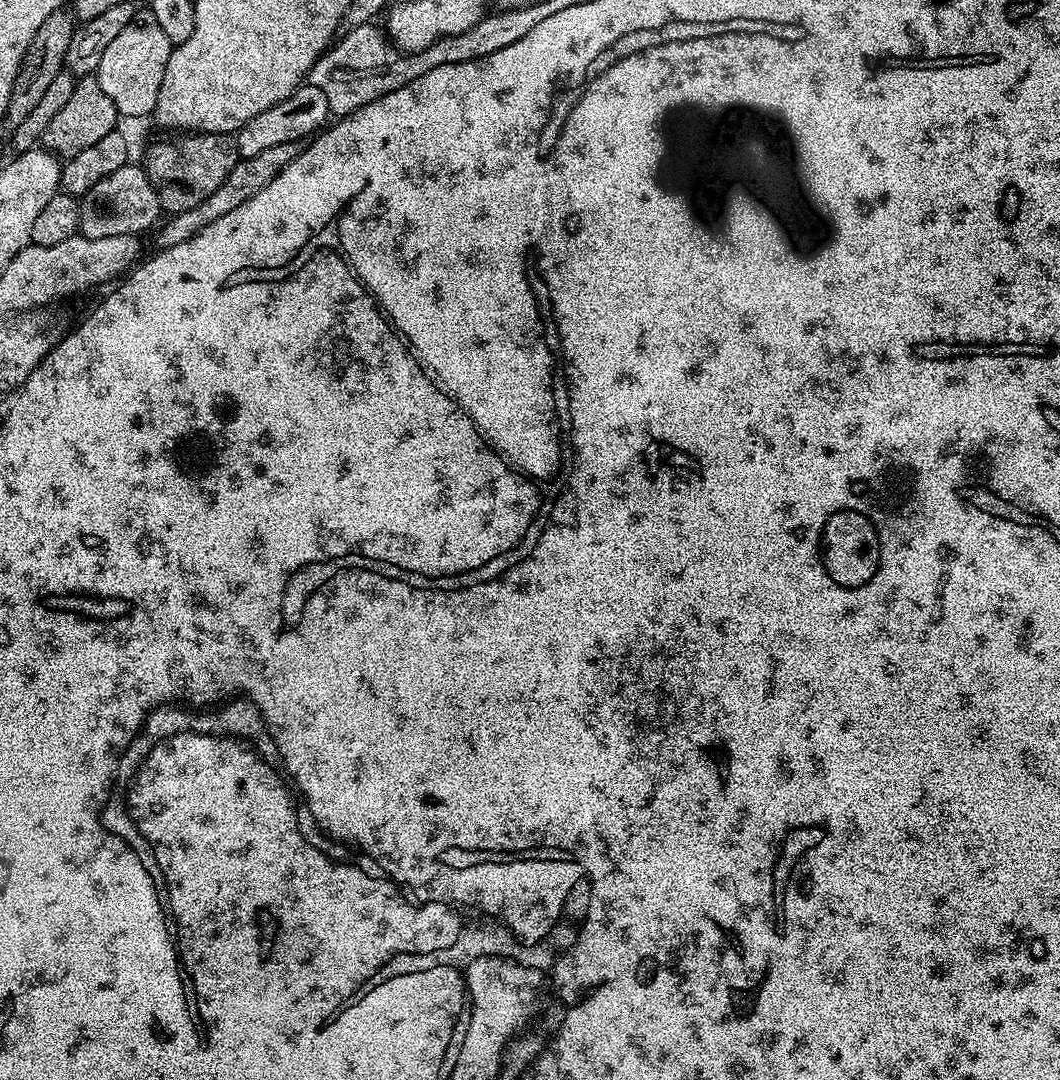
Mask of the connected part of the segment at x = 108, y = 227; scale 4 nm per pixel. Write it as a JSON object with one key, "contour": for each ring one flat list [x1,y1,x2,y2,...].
{"contour":[[129,162,114,170,114,174,102,178,102,182,98,182,98,186,91,188,80,200,79,235,86,238,140,236,161,216,160,199,150,178,139,163]]}

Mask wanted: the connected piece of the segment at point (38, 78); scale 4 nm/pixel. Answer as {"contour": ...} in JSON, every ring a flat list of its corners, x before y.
{"contour":[[67,7,54,10,54,14,50,14,50,18,46,18,46,22,38,26,38,31,34,34,34,42,30,42,14,86,10,90,10,102,2,118,5,133,11,134,18,126,22,126,22,118,26,118,26,114,31,114,35,104,42,99,42,93,50,87,50,82,54,82,54,78,58,78,58,74,65,71,70,38,74,38,77,27,78,21]]}

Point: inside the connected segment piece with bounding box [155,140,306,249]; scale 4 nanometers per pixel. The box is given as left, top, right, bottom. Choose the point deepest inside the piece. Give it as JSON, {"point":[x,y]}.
{"point":[249,175]}

